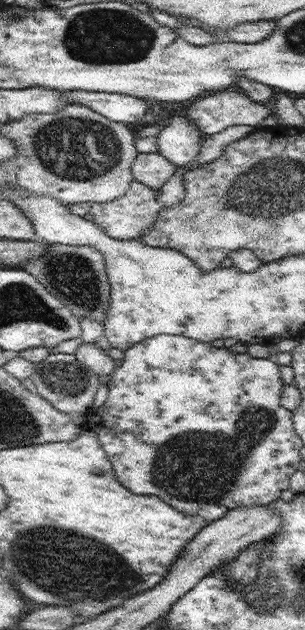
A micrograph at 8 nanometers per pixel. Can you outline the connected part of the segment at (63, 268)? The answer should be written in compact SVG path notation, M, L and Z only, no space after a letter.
M50 244L48 252L36 260L30 260L24 266L28 272L38 276L42 284L60 300L64 300L66 306L74 310L74 314L82 318L92 318L100 324L104 324L110 318L112 308L112 296L114 288L108 274L108 262L104 252L100 252L94 246L68 246L68 244Z

